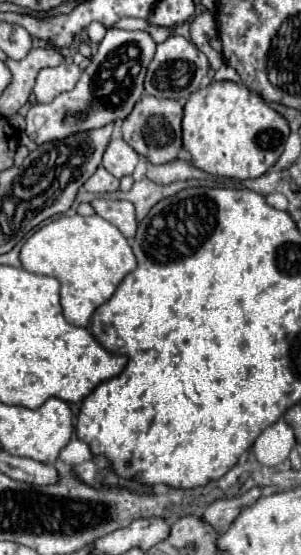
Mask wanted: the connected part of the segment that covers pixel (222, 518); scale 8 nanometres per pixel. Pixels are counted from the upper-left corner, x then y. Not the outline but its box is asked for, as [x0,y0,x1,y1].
[201,487,261,531]

